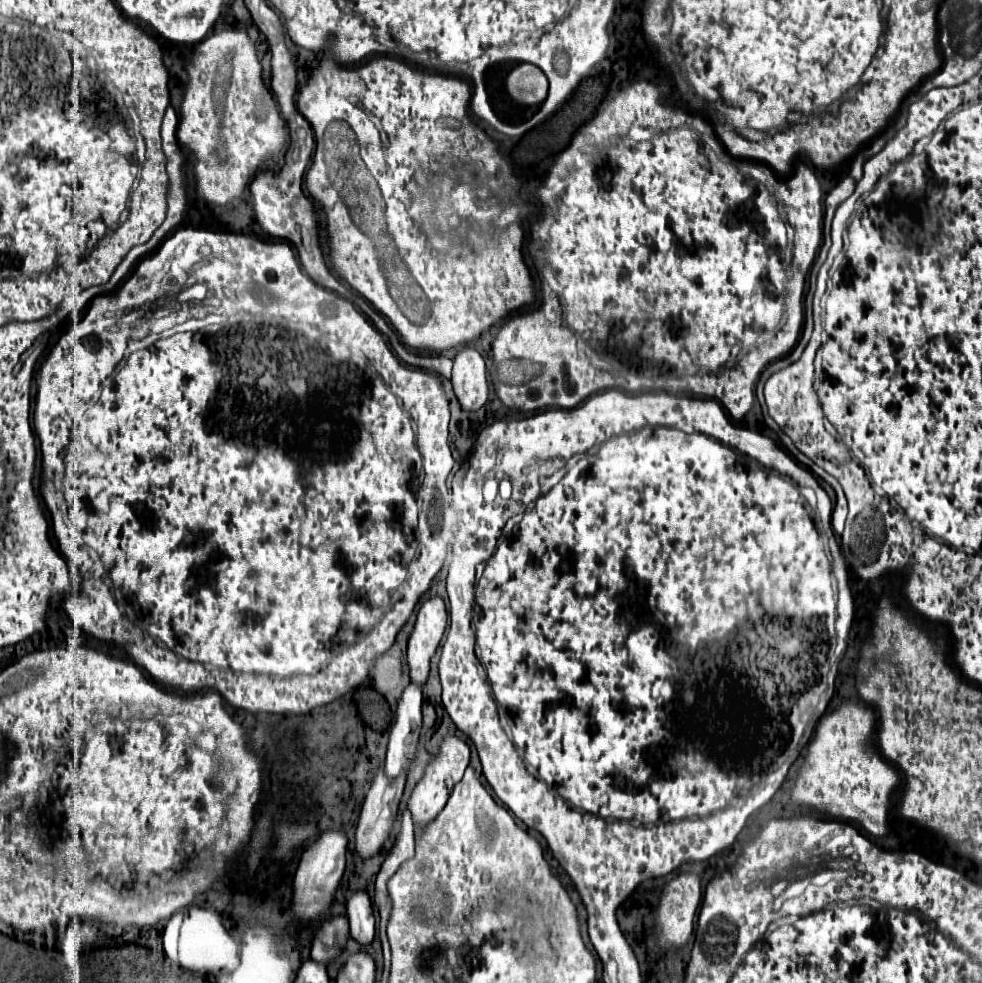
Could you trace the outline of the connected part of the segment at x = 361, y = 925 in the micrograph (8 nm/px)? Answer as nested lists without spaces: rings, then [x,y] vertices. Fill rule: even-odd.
[[[359,890],[347,902],[347,918],[351,926],[351,936],[359,942],[359,946],[369,946],[375,938],[375,918],[371,900],[365,890]]]

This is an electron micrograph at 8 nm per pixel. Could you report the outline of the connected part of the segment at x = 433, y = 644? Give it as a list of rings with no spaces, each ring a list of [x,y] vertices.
[[[431,596],[425,600],[417,612],[415,630],[409,638],[407,646],[407,662],[409,662],[409,676],[411,682],[423,686],[429,678],[429,664],[431,658],[443,638],[447,626],[447,610],[439,596]]]

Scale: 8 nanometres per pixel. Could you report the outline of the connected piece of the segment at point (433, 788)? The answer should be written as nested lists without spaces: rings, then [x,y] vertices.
[[[447,736],[441,744],[439,756],[425,768],[423,778],[415,786],[411,800],[409,800],[409,812],[413,816],[413,824],[415,824],[417,834],[421,834],[421,830],[425,830],[425,826],[445,808],[453,786],[463,778],[463,772],[467,766],[469,766],[469,746],[457,736]]]

